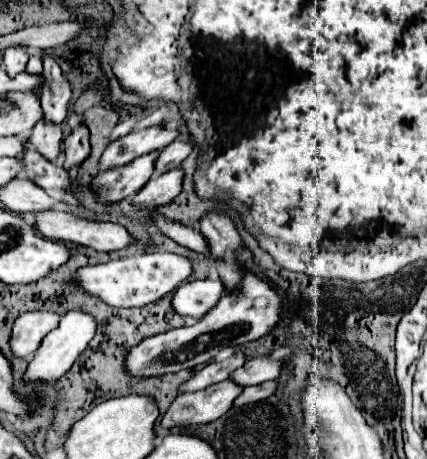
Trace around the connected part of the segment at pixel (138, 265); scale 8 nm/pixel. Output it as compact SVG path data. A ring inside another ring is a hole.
M144 252L126 260L110 260L96 266L84 266L74 272L74 282L86 292L116 308L146 306L172 292L176 286L188 280L192 272L190 260L168 252Z

